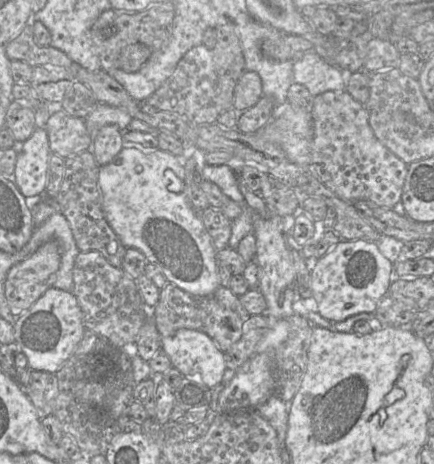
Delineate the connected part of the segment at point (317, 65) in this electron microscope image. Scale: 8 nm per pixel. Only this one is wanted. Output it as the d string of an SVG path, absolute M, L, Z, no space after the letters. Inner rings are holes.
M310 52L293 61L293 82L305 86L315 97L326 91L345 92L347 75Z

